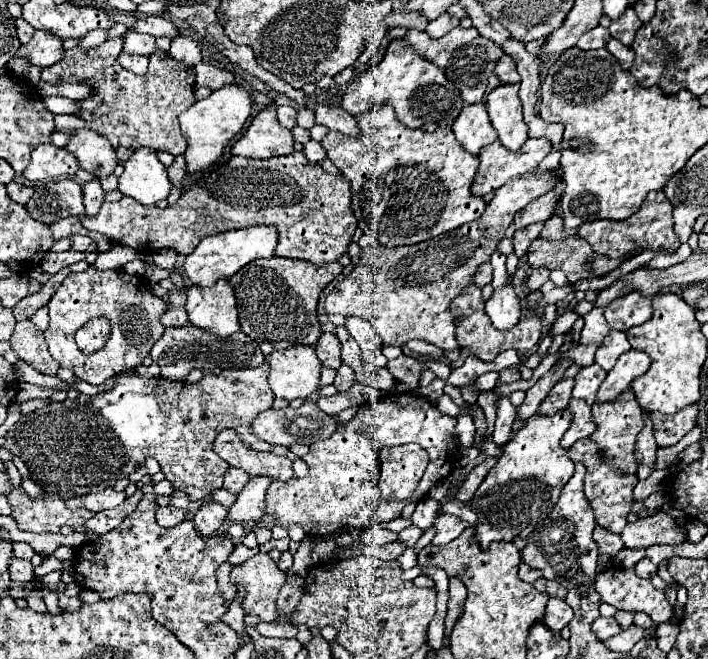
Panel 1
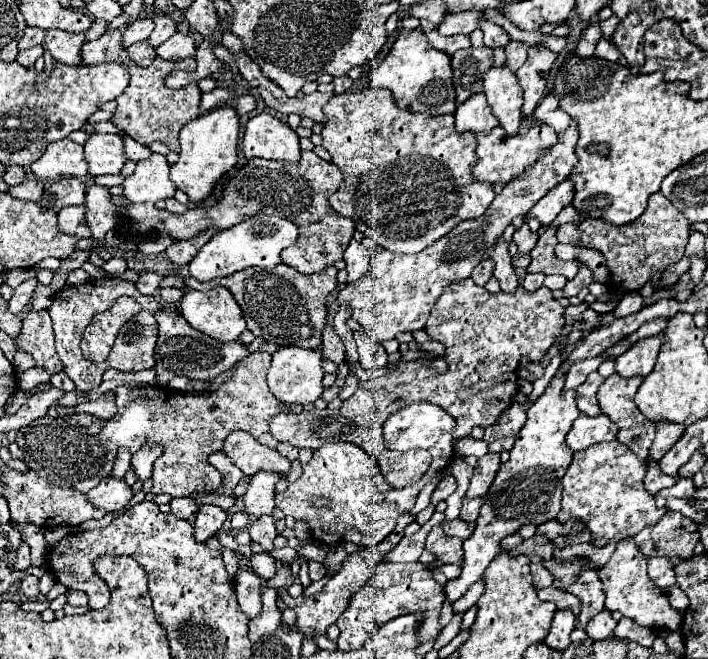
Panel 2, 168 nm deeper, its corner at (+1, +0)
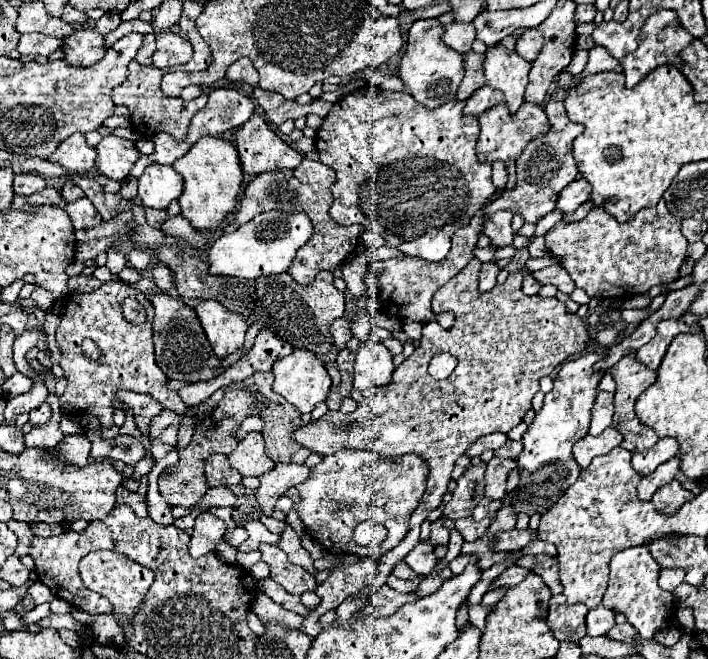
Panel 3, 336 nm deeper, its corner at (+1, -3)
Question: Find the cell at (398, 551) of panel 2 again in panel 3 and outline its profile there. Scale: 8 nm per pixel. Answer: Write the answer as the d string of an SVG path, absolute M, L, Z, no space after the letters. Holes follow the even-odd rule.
M428 542L416 544L404 558L404 562L416 572L416 574L428 574L436 566L438 558L434 556L434 548Z

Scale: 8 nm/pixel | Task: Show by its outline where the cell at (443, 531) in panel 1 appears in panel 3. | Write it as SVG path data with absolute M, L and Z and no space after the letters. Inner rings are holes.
M460 518L460 520L454 522L454 526L466 542L472 542L472 540L476 540L478 536L482 536L486 532L490 522L492 522L492 518L484 518L484 520L478 520L478 522L472 520L472 518Z

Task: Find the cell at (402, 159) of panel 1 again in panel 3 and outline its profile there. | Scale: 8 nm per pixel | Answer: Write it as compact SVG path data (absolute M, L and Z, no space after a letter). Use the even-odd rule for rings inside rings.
M366 86L364 90L358 90L358 92L352 92L344 98L340 98L332 106L332 110L324 118L324 122L322 122L322 126L316 134L316 148L320 152L322 164L328 164L330 168L336 170L336 182L332 184L334 202L330 206L332 220L336 220L342 226L360 224L360 226L364 226L366 230L370 230L374 234L382 234L386 238L388 248L396 248L396 250L400 250L408 256L416 256L416 258L430 260L430 262L444 260L444 256L450 250L452 234L458 228L466 226L478 212L482 212L488 198L496 192L496 188L492 184L492 166L490 164L478 164L478 158L476 158L476 152L474 152L474 144L478 140L478 120L470 120L470 116L462 116L462 106L464 106L464 102L450 100L444 106L438 106L434 110L426 110L406 92L388 92L388 90L382 90L382 88L376 88L376 86Z

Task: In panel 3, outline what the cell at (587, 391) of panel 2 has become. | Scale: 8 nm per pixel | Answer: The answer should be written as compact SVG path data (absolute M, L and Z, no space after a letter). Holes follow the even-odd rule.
M598 390L596 394L596 402L592 408L592 424L590 424L590 434L596 436L600 434L604 428L608 428L612 424L612 414L614 414L614 406L612 406L612 394Z

